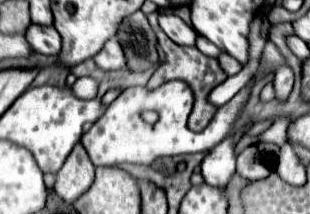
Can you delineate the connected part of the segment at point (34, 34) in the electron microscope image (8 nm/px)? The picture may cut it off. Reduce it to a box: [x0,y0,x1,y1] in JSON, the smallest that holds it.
[25,23,61,55]

